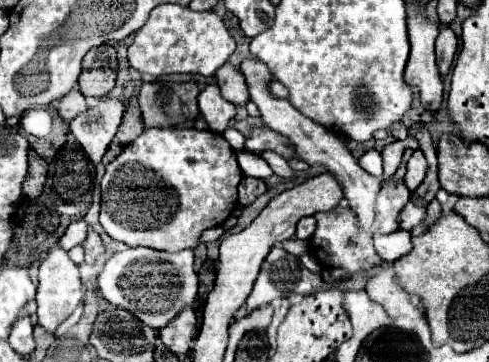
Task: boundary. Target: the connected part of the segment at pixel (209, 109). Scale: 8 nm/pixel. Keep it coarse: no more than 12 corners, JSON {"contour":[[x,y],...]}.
{"contour":[[217,83],[199,93],[199,109],[209,129],[223,133],[235,105],[223,99]]}

